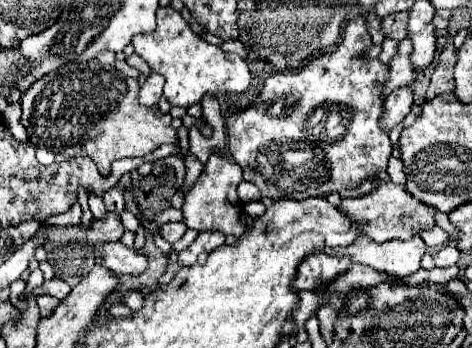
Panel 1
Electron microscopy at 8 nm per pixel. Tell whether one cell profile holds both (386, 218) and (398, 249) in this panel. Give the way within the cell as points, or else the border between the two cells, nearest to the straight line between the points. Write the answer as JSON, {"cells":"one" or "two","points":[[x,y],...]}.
{"cells":"two","points":[[362,233],[366,234],[370,239],[373,239],[375,242],[380,243],[396,239],[410,240],[411,238],[413,238],[413,236],[419,235]]}

